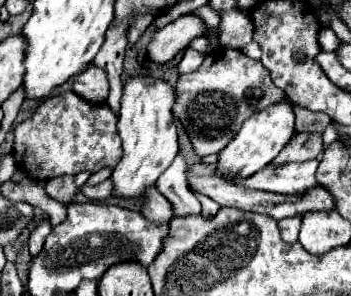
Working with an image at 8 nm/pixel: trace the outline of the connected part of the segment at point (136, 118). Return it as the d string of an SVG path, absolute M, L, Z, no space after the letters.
M143 71L143 75L139 77L131 77L125 83L123 99L121 99L121 113L119 113L119 123L117 123L119 135L123 139L123 157L111 175L113 197L121 197L121 199L141 197L149 187L157 183L157 177L161 177L161 173L173 163L173 157L179 153L177 129L175 129L173 113L171 113L173 103L175 103L175 89L167 81L153 81L153 77L147 75L147 71Z

